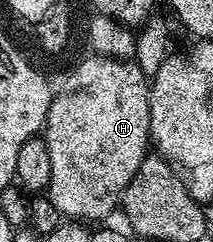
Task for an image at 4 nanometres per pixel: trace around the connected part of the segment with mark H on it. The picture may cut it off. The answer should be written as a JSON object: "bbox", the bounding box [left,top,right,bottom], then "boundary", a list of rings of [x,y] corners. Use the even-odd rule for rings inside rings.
{"bbox":[46,55,151,222],"boundary":[[[95,55],[88,64],[79,66],[75,77],[54,103],[50,118],[50,137],[46,139],[46,156],[50,159],[52,178],[48,195],[55,213],[74,222],[102,220],[119,203],[126,187],[132,182],[140,162],[144,162],[151,147],[150,85],[133,59],[114,60],[111,56]]]}

